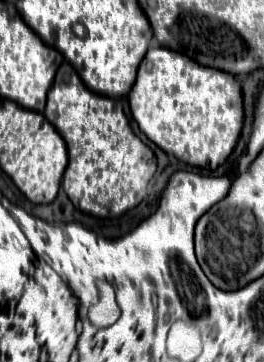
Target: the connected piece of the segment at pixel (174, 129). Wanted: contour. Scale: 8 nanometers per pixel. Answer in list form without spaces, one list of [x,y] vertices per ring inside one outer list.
[[[168,48],[148,50],[128,100],[140,130],[158,148],[198,168],[216,170],[232,154],[242,130],[242,90],[234,76],[194,64]]]

